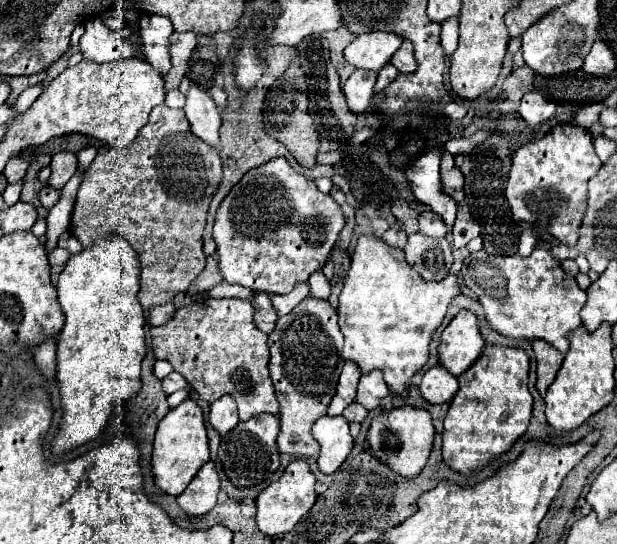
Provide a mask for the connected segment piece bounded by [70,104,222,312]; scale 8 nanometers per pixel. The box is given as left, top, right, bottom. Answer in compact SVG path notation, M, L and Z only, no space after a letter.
M160 104L152 108L146 126L138 132L138 138L130 146L110 148L92 160L78 188L70 232L82 242L82 246L90 246L96 238L114 232L124 236L138 252L142 266L138 298L144 312L150 312L154 306L168 304L178 292L186 292L192 280L204 270L206 258L202 252L202 230L206 226L206 212L220 178L222 164L218 150L192 134L182 110Z

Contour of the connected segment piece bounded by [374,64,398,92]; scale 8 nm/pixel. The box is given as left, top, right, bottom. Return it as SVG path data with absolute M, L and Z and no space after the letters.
M392 64L384 66L384 68L378 72L378 80L376 80L374 92L380 92L384 86L388 86L388 82L392 82L392 78L396 78L396 74L398 74L398 70L396 70Z

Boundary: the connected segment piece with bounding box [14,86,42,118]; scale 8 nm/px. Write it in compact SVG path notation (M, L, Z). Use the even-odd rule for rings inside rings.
M32 86L32 88L28 88L28 90L24 90L22 94L20 94L20 98L16 100L16 104L14 104L14 108L16 108L16 114L14 114L14 118L18 118L24 110L28 110L32 104L34 104L34 100L38 98L42 94L42 86Z

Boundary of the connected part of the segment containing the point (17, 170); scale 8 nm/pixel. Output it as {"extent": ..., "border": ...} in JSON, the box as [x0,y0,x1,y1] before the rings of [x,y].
{"extent":[3,156,28,184],"border":[[[18,156],[17,161],[15,159],[15,165],[12,165],[12,158],[8,161],[3,174],[7,178],[8,183],[12,182],[14,184],[14,182],[18,182],[18,180],[24,178],[26,168],[28,168],[28,160],[24,160],[22,156]]]}

